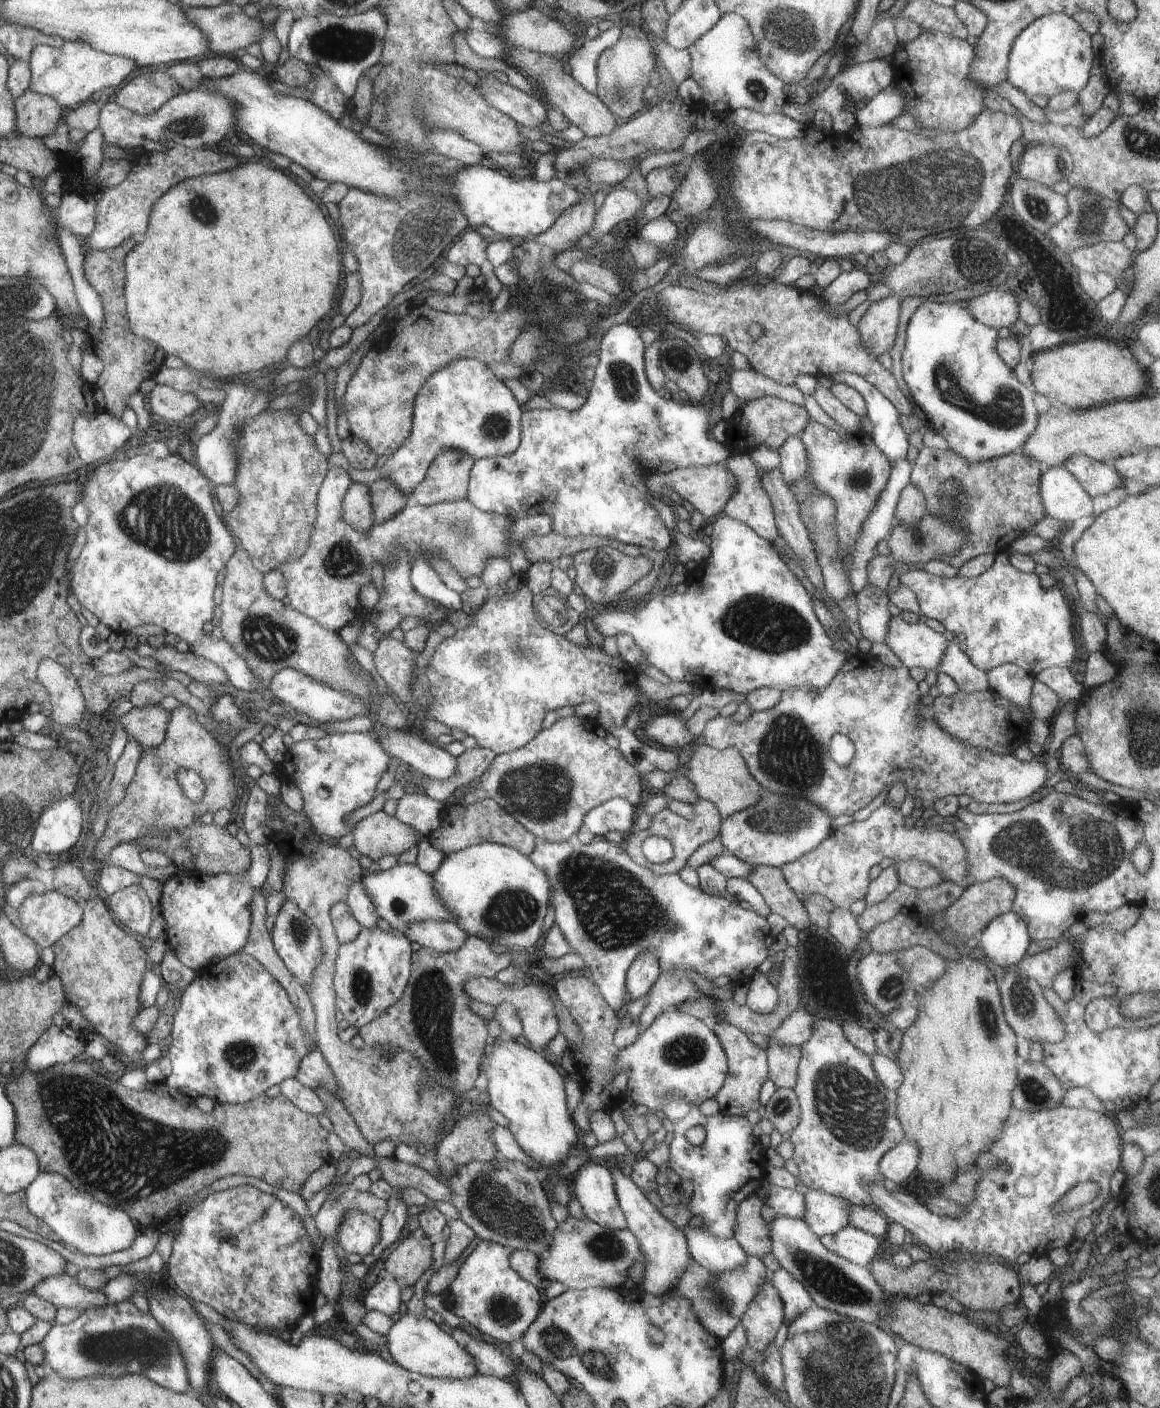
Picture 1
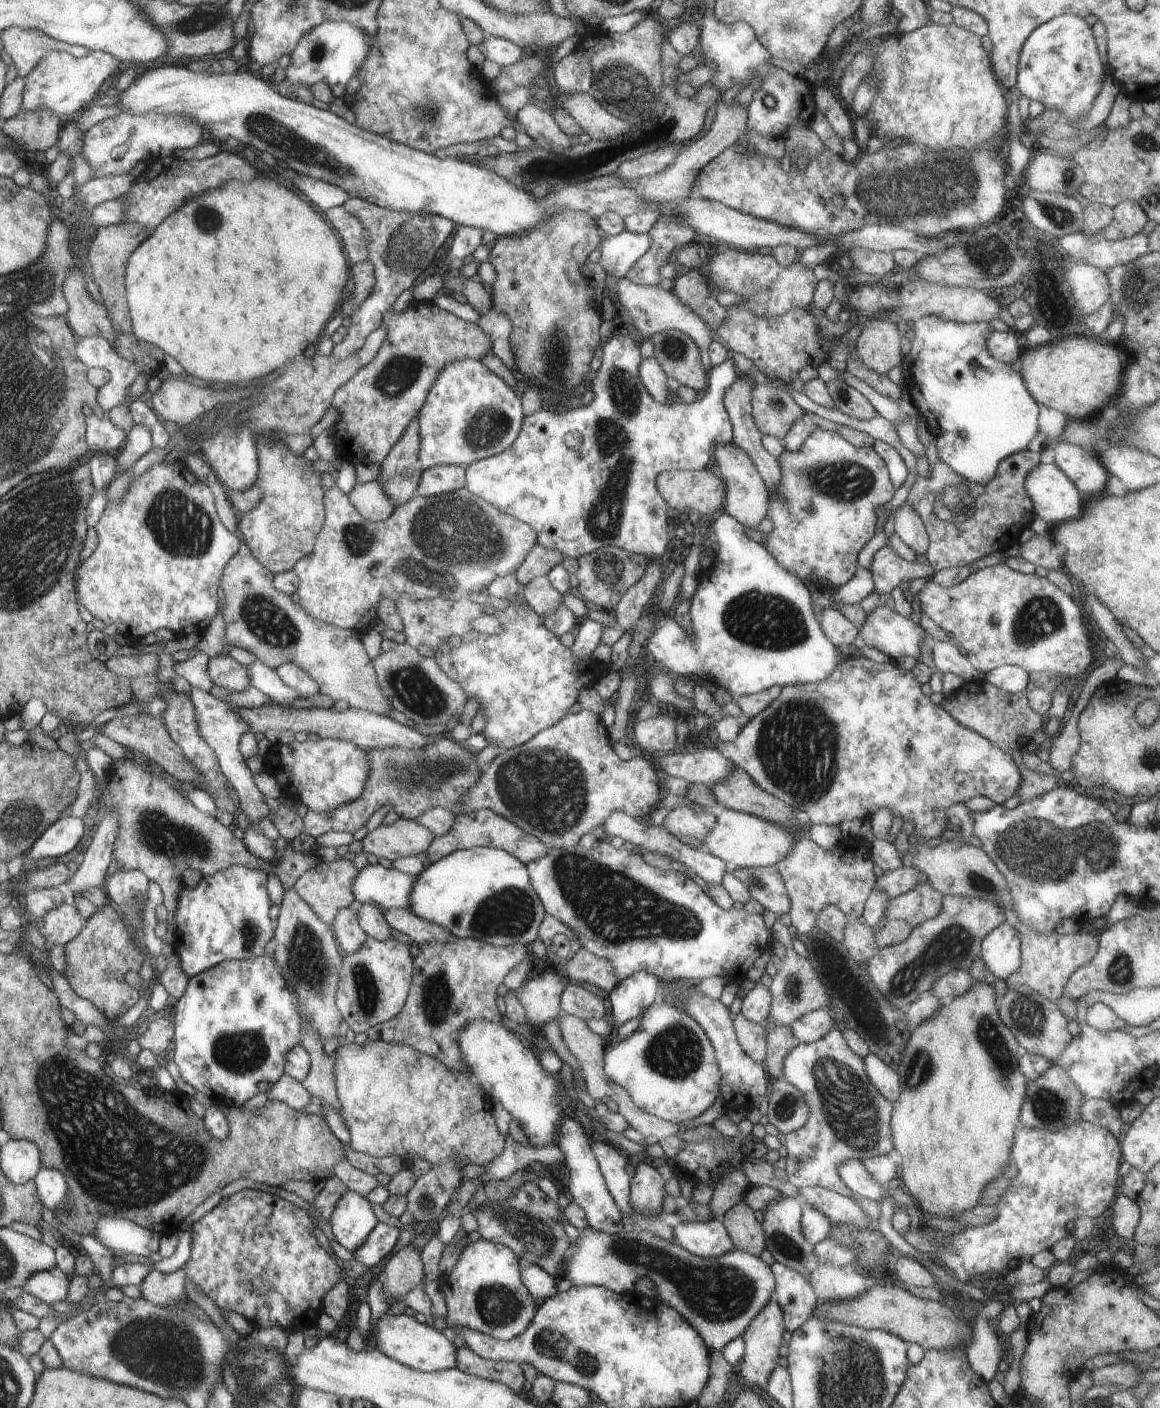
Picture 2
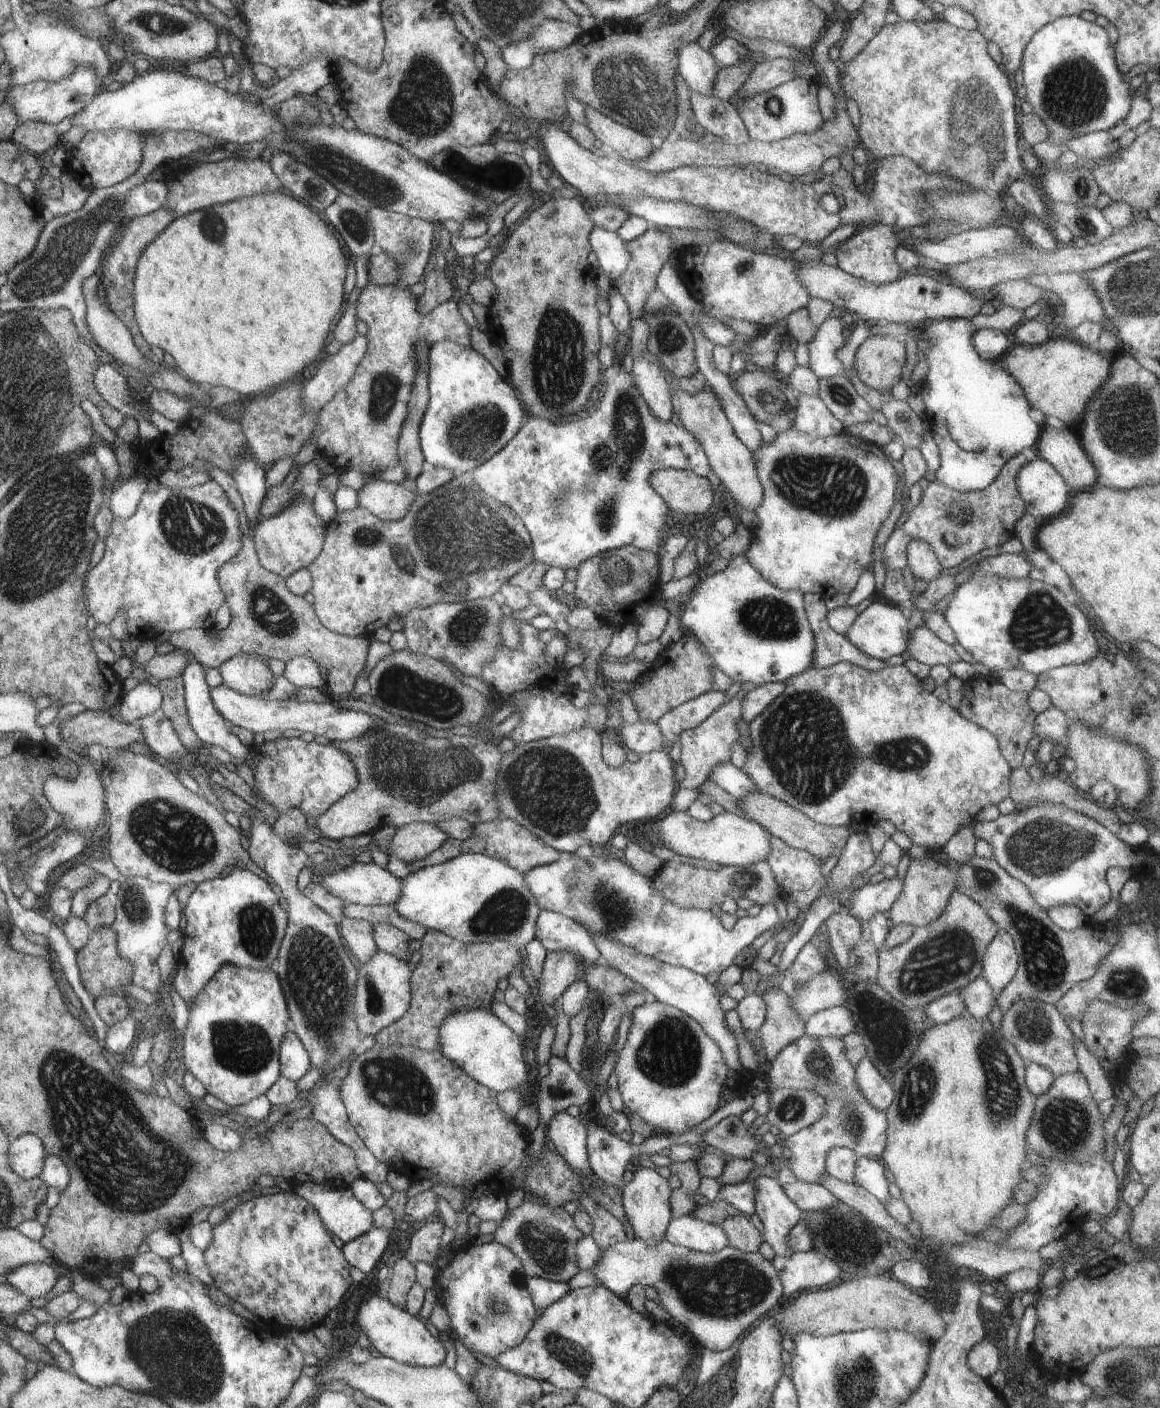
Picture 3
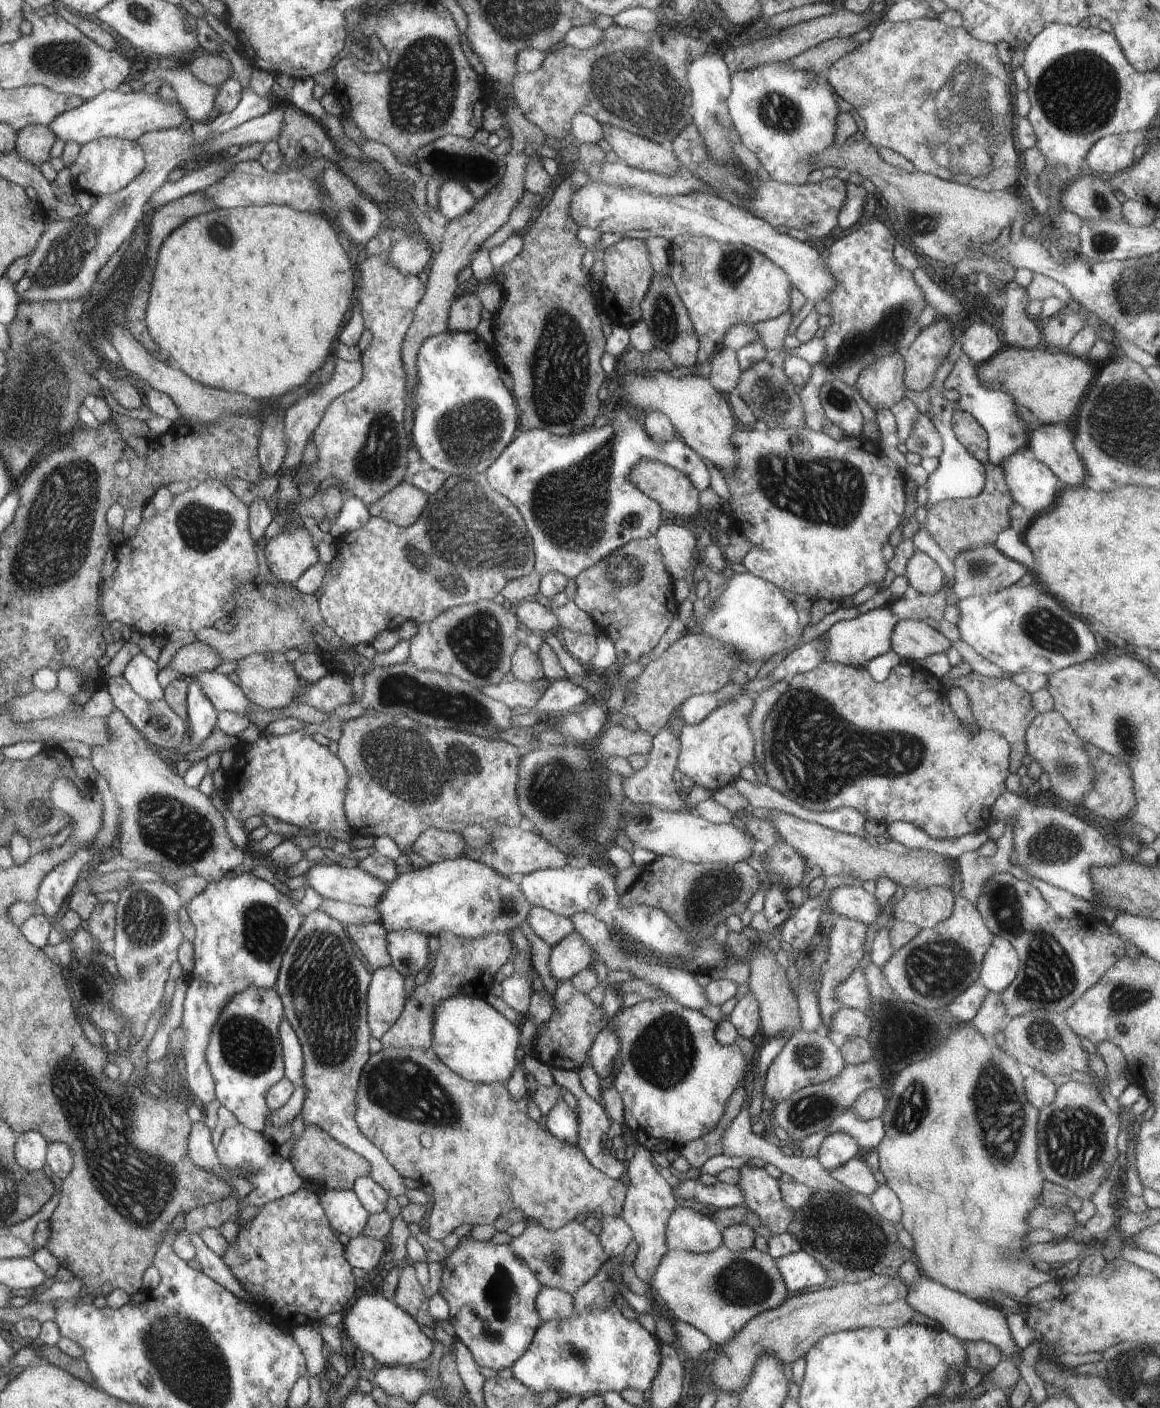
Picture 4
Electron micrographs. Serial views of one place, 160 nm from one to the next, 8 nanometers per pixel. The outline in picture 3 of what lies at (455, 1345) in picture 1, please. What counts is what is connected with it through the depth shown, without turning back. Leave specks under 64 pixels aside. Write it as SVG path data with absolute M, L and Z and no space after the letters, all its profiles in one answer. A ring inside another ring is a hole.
M382 1293L373 1295L358 1308L357 1321L374 1350L378 1350L382 1356L396 1359L399 1363L437 1367L446 1356L444 1346L436 1338L432 1338L432 1334L424 1328L420 1316L410 1316L406 1309L397 1307L386 1296L382 1296Z

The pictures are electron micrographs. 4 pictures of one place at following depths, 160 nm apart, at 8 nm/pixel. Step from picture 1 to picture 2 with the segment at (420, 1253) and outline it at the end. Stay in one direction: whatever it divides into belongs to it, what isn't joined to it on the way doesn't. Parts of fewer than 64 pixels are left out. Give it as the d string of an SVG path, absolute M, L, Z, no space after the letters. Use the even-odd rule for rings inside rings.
M408 1244L394 1254L384 1266L386 1282L383 1283L383 1290L390 1297L401 1297L408 1294L418 1284L422 1283L424 1272L422 1262L412 1244Z

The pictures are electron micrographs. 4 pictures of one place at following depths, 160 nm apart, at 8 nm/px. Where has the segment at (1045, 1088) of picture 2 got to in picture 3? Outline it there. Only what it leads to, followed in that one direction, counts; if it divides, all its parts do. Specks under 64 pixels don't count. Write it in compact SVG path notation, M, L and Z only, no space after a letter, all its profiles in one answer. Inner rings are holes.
M1082 1071L1055 1077L1048 1092L1036 1097L1035 1113L1026 1136L1028 1146L1042 1158L1085 1163L1105 1152L1104 1122Z

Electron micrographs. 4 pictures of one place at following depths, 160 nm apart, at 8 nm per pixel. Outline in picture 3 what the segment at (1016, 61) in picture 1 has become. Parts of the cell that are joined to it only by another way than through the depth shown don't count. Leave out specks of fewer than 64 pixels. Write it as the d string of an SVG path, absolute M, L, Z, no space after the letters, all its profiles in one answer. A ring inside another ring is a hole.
M1074 15L1057 18L1054 22L1049 22L1048 26L1040 28L1025 46L1020 69L1027 92L1024 100L1031 104L1033 112L1046 125L1049 132L1047 140L1064 146L1064 149L1066 143L1073 138L1092 131L1109 131L1120 124L1127 118L1136 92L1124 80L1116 60L1114 45L1110 43L1106 29Z

